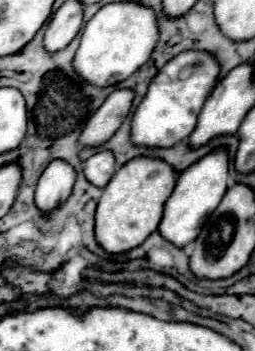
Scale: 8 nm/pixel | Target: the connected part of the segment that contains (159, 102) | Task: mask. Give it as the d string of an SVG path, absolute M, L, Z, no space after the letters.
M203 50L181 52L169 60L151 80L143 102L135 110L131 124L133 144L169 148L181 140L187 140L187 136L191 136L191 128L195 128L199 108L203 108L203 100L207 100L215 88L215 80L219 80L219 64L215 64L215 60L211 60L211 56Z

